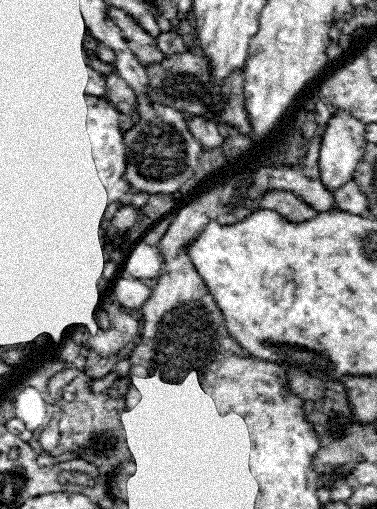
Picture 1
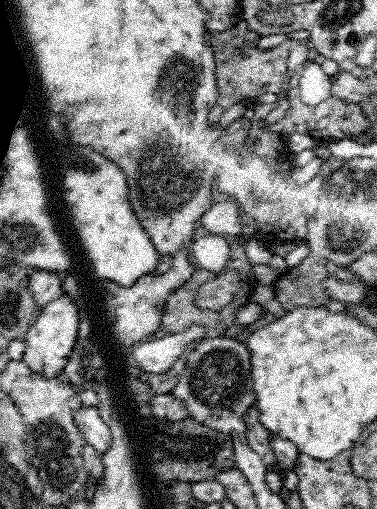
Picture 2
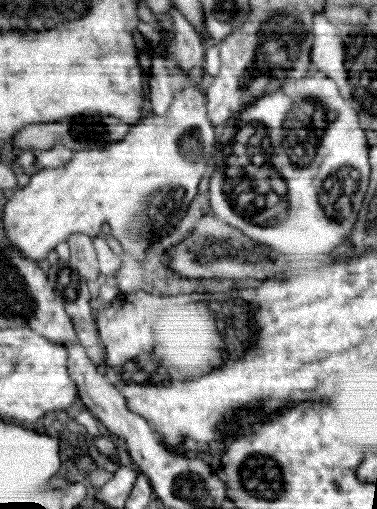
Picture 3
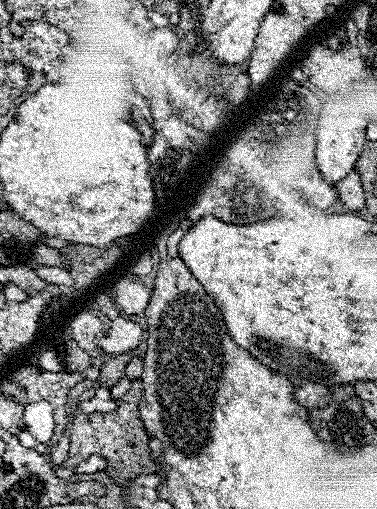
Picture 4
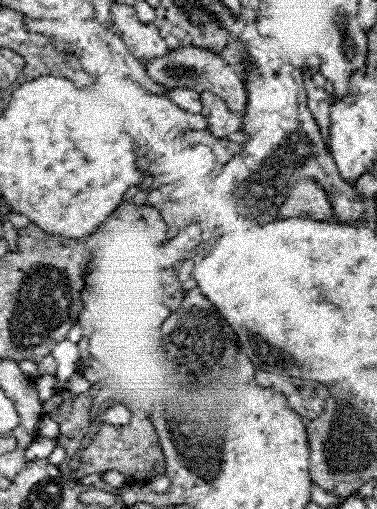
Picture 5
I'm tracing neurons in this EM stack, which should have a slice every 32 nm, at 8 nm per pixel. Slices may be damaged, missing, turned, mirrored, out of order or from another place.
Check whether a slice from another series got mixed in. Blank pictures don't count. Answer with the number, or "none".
3

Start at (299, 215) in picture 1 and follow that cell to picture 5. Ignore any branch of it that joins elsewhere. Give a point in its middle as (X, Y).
(308, 200)

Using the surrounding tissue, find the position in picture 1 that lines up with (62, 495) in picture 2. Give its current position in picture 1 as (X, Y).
(360, 19)

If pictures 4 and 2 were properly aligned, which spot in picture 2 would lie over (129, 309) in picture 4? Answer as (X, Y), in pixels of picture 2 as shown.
(228, 205)

